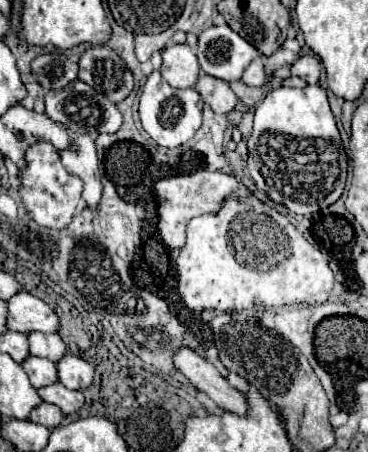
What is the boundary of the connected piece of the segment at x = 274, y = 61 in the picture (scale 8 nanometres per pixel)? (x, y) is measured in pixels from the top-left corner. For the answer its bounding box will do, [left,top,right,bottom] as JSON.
[265,39,299,81]

